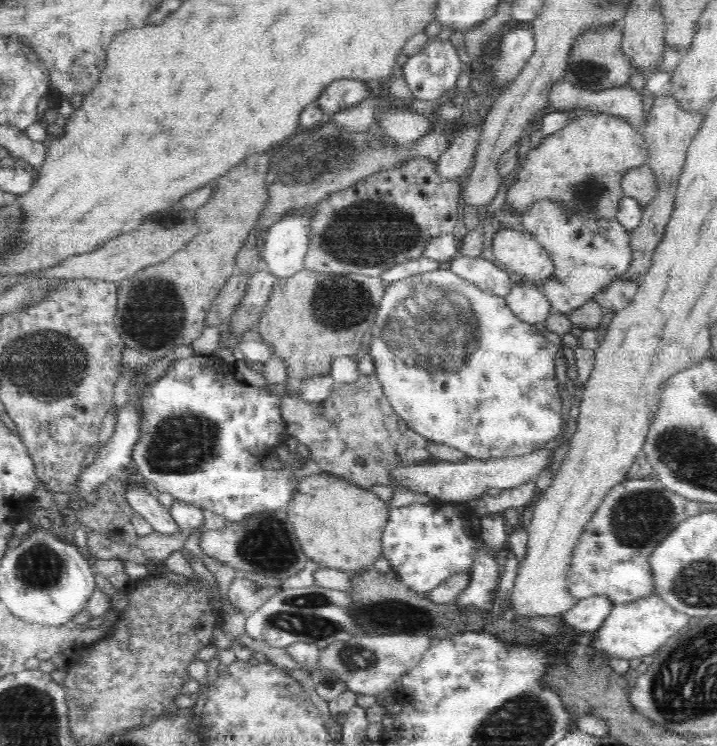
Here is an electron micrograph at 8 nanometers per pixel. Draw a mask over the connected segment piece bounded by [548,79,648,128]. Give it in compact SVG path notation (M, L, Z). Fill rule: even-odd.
M559 79L558 82L552 84L548 101L556 111L578 110L606 113L625 118L630 125L637 126L637 128L643 128L646 124L648 112L644 110L645 96L642 96L640 93L640 91L630 88L628 84L616 86L616 88L608 88L608 90L600 92L590 92L578 88L563 79Z

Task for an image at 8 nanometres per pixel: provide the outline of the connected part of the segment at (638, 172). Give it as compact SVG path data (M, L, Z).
M648 165L628 170L621 178L624 196L635 198L645 207L657 194L658 183L652 169Z

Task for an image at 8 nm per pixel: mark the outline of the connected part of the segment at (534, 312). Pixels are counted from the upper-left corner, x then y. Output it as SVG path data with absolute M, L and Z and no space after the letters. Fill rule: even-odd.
M527 281L514 284L510 293L504 298L516 318L530 325L545 322L552 313L551 304L540 286Z

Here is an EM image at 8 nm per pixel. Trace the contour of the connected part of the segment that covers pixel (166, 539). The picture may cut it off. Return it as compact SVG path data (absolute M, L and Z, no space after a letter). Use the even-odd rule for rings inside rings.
M184 529L178 534L165 535L160 533L146 534L139 536L135 542L151 561L163 561L168 558L172 552L181 550L184 546L184 541L194 533L194 529Z

